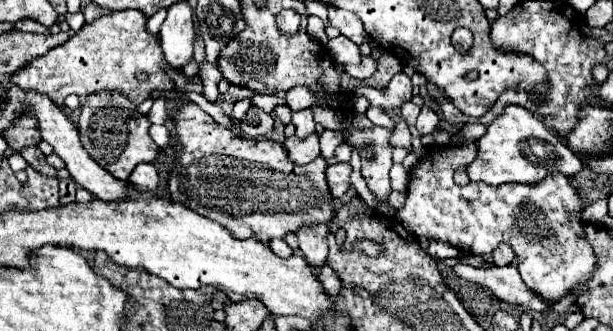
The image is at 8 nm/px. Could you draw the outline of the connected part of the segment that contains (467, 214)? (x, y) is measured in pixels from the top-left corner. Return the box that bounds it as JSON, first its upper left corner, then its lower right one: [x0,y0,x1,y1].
[398,143,594,303]

